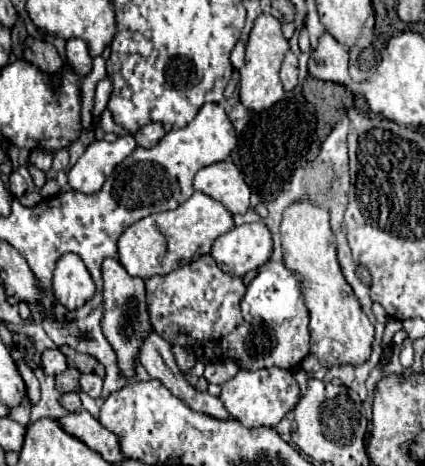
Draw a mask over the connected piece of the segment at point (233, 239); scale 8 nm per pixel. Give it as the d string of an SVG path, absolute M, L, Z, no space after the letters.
M253 222L235 226L227 234L219 236L213 244L211 256L217 266L229 276L243 276L263 266L273 252L273 236L267 224Z

